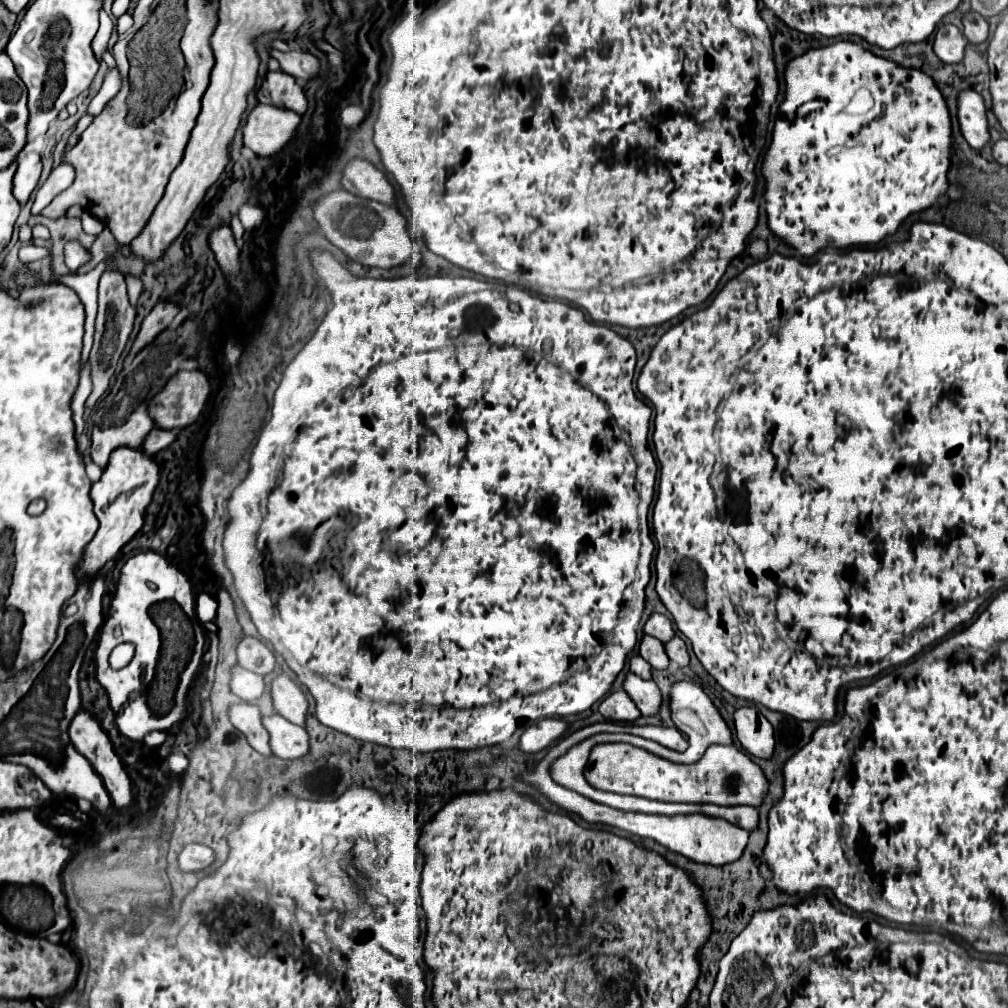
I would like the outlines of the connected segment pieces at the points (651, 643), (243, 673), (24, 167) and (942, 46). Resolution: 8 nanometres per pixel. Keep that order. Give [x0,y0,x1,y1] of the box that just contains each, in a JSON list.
[[639,634,669,670],[231,666,265,702],[13,152,41,206],[935,24,967,64]]

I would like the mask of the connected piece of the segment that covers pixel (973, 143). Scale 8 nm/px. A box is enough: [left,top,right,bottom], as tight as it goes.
[957,90,991,150]

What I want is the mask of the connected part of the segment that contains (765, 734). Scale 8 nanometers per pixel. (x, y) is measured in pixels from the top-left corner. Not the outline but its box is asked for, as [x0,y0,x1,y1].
[733,708,775,758]

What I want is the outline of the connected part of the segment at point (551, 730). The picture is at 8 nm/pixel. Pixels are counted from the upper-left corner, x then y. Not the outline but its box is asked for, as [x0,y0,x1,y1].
[521,718,569,752]

